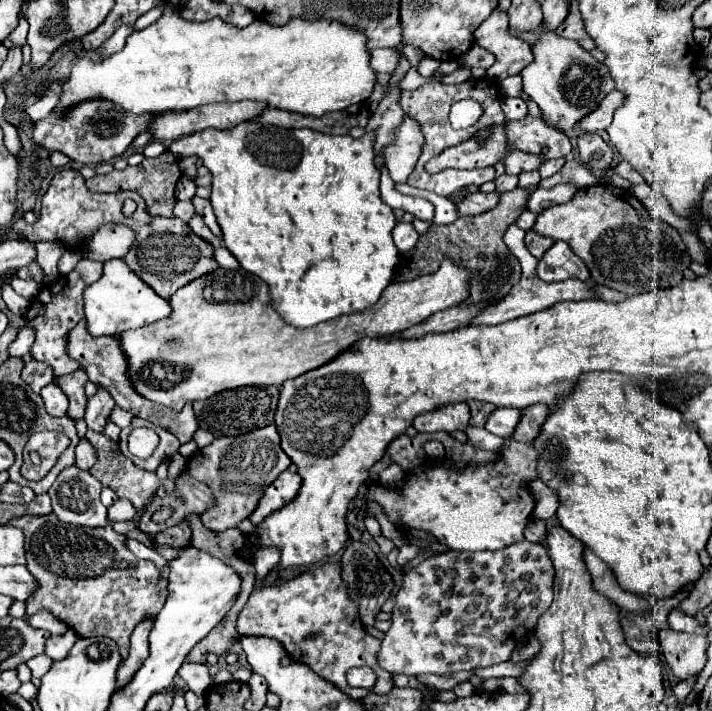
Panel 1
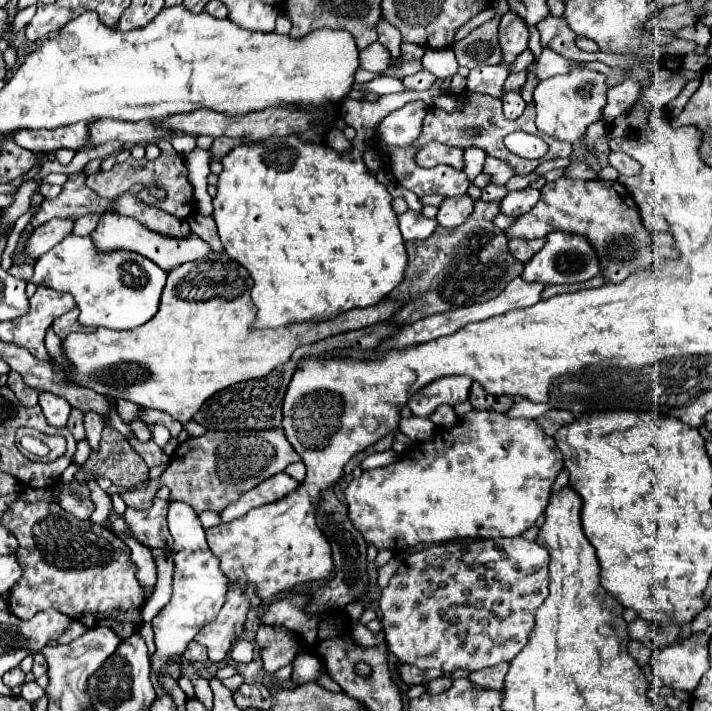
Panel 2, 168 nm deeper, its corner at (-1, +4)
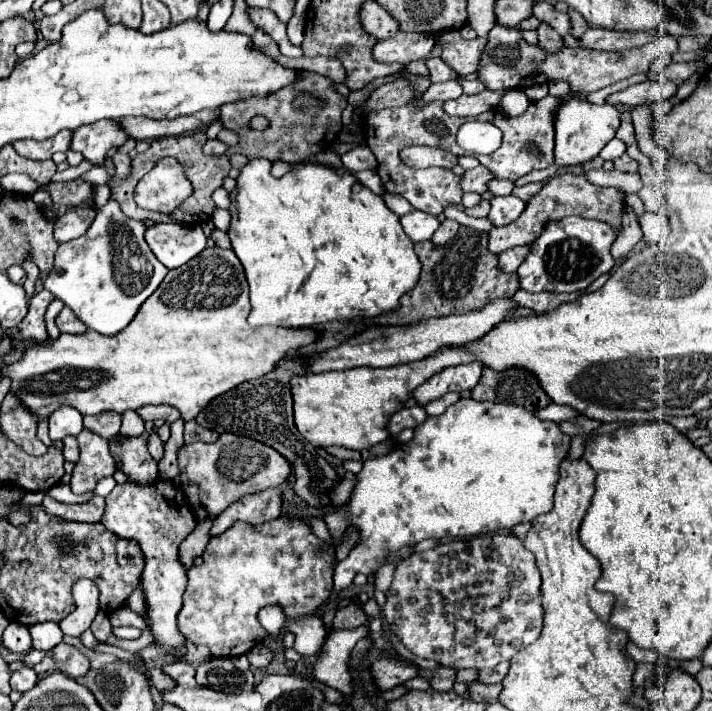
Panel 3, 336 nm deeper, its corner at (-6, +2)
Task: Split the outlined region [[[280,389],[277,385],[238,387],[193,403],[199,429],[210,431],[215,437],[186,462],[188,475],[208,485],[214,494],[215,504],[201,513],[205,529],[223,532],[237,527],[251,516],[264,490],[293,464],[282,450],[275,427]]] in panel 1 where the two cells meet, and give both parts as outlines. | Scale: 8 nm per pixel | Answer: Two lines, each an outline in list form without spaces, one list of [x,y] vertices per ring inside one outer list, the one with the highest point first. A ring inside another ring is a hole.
[[[245,386],[215,393],[208,399],[195,401],[193,412],[199,429],[210,431],[215,438],[237,436],[275,424],[274,416],[279,402],[281,386]]]
[[[275,424],[237,436],[214,438],[210,445],[199,448],[186,463],[188,475],[208,485],[214,494],[215,504],[201,513],[205,529],[213,532],[235,528],[251,516],[264,490],[293,464],[282,450]]]

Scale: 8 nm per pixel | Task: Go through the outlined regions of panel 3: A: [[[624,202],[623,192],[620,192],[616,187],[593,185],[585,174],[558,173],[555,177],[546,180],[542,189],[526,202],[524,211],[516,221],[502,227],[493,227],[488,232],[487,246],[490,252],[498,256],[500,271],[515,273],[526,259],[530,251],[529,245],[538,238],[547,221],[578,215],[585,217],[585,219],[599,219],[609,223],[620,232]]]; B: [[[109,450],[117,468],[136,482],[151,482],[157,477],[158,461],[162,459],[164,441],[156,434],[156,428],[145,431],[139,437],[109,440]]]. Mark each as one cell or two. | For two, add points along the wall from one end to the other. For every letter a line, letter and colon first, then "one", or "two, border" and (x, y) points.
A: two, border (528, 246), (526, 244), (514, 246), (497, 255)
B: two, border (155, 434), (148, 439), (147, 448), (156, 462)

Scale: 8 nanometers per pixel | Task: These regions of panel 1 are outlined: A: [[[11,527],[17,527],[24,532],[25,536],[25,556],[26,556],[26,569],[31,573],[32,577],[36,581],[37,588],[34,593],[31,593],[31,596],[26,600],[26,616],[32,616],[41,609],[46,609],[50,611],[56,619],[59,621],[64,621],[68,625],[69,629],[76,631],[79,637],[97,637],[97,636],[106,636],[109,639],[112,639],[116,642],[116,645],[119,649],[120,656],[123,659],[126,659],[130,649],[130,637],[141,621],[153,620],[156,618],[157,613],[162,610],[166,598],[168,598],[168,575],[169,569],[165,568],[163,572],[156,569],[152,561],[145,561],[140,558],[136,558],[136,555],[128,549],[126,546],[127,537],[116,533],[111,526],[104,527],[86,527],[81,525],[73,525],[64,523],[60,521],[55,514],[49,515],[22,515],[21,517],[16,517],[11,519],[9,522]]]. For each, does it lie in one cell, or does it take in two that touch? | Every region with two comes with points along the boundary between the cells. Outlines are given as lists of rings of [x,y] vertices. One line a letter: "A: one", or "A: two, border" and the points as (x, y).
A: one

